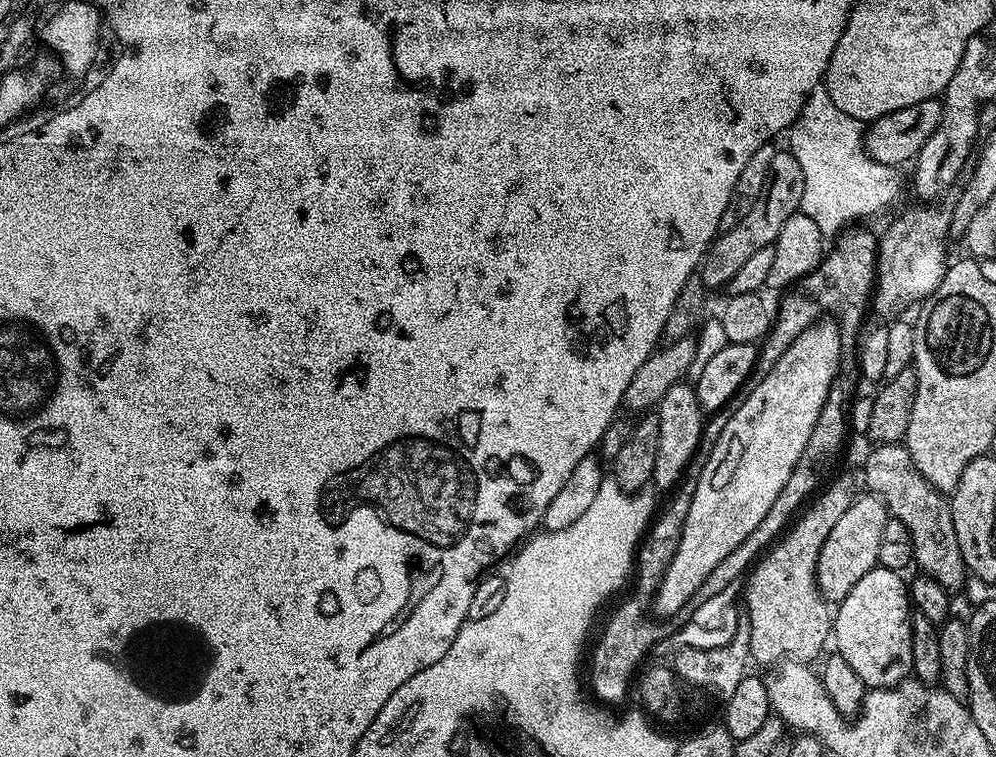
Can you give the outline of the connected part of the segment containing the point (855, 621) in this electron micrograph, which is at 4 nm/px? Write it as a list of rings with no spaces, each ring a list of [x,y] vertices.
[[[874,567],[862,578],[858,578],[854,590],[846,594],[844,600],[839,601],[834,612],[834,644],[835,651],[850,667],[856,671],[858,678],[869,689],[895,688],[903,680],[909,679],[912,670],[912,655],[910,654],[910,638],[912,637],[912,613],[909,599],[909,585],[901,573],[889,568]]]

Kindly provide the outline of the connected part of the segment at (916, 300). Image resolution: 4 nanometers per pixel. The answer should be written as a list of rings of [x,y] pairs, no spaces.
[[[920,206],[904,212],[888,229],[878,236],[876,249],[876,282],[871,295],[870,312],[880,322],[891,322],[905,315],[907,308],[915,309],[928,299],[948,269],[948,240],[952,230],[952,213],[947,207]]]

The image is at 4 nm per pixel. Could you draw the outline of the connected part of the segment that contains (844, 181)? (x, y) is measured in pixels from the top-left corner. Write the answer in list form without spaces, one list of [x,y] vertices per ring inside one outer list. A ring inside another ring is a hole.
[[[821,86],[808,95],[798,118],[786,133],[787,147],[792,156],[798,158],[798,166],[802,166],[802,202],[800,211],[806,214],[822,230],[825,238],[839,237],[840,233],[857,222],[864,222],[867,216],[876,216],[900,192],[900,176],[895,167],[883,164],[864,151],[865,125],[858,118],[850,118],[846,110],[838,110],[834,106],[834,98],[830,98],[827,87]]]

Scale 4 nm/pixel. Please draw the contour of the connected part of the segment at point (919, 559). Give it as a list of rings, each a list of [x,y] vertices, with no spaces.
[[[876,444],[873,452],[864,460],[864,480],[868,483],[867,491],[875,494],[883,500],[888,507],[891,519],[902,522],[910,530],[910,538],[914,542],[914,554],[912,555],[915,567],[923,575],[936,579],[947,590],[963,589],[966,583],[966,569],[962,550],[958,550],[958,534],[954,534],[954,518],[952,517],[952,506],[949,497],[939,492],[914,466],[914,458],[910,458],[907,447],[899,444]]]

